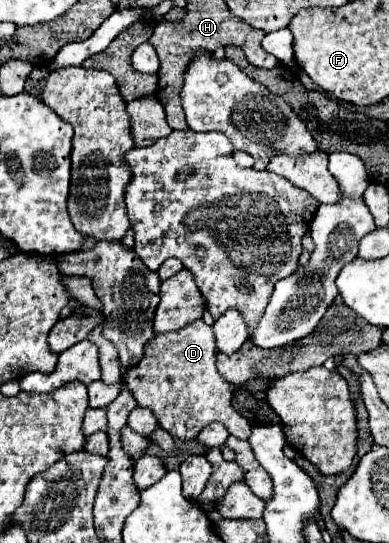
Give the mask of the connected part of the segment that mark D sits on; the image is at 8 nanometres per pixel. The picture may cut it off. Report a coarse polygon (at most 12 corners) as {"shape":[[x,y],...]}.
{"shape":[[202,320],[156,336],[126,372],[160,428],[194,440],[212,422],[246,440]]}

